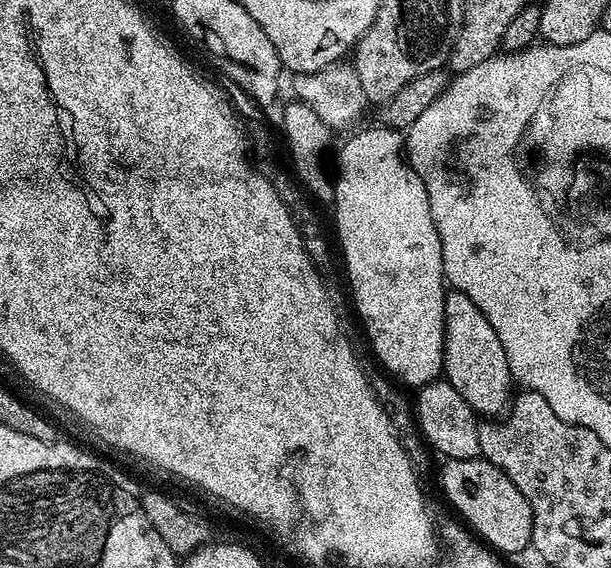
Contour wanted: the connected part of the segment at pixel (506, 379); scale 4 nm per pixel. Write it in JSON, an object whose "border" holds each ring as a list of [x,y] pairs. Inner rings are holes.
{"border":[[[454,291],[445,296],[443,373],[457,395],[461,395],[480,418],[495,419],[506,414],[513,400],[513,378],[509,359],[505,359],[505,347],[501,347],[493,323],[481,315],[481,307],[477,307],[469,295]]]}

